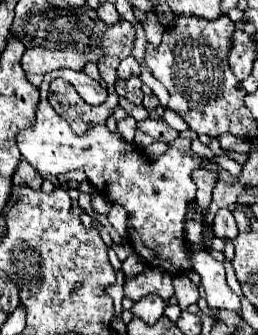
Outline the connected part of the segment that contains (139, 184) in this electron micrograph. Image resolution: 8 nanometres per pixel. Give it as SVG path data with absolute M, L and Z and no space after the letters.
M56 70L44 74L44 82L40 86L40 104L36 110L34 126L25 129L17 136L17 146L20 154L42 174L42 176L58 176L70 170L82 170L90 184L112 204L120 204L126 214L126 228L128 240L134 252L152 268L160 268L170 274L184 274L184 272L198 272L202 278L202 286L206 286L206 302L210 308L218 310L234 310L240 312L240 298L228 288L224 266L214 260L208 252L206 254L190 254L186 236L184 236L184 222L190 204L196 196L196 184L192 182L192 172L196 168L204 168L204 162L210 162L204 156L194 152L180 152L168 150L157 160L151 161L143 154L142 148L126 142L118 132L112 132L106 124L90 124L84 136L76 136L68 130L68 122L60 118L46 98L48 86L54 78L68 80L74 84L76 92L90 105L100 105L106 100L106 88L86 76L84 72L74 70Z

